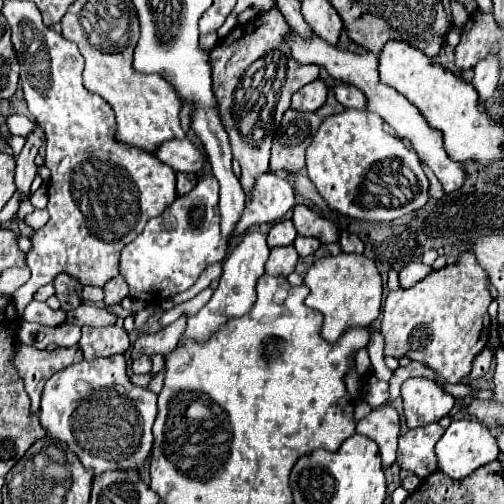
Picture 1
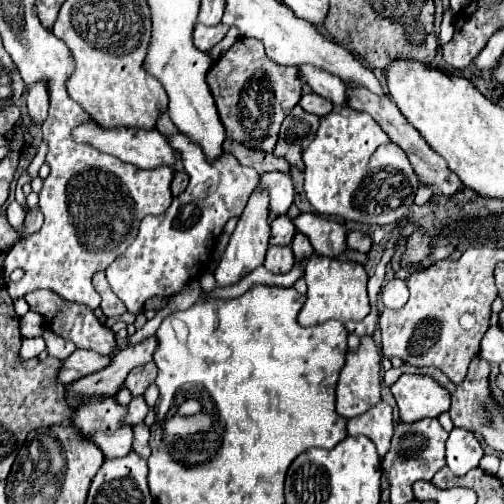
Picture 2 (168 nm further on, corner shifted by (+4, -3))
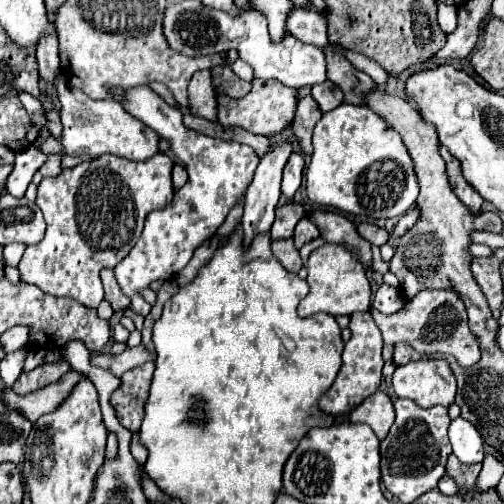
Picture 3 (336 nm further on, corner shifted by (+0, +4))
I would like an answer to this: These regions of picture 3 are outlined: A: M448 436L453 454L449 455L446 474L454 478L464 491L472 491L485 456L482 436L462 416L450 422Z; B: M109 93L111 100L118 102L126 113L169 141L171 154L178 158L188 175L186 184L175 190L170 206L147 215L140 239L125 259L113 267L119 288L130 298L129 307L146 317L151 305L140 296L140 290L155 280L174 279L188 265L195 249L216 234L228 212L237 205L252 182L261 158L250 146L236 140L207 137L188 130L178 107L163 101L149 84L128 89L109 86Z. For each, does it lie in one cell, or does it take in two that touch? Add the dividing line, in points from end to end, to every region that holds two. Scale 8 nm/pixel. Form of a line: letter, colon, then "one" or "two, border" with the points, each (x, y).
A: two, border (452, 454), (464, 464), (480, 463)
B: one

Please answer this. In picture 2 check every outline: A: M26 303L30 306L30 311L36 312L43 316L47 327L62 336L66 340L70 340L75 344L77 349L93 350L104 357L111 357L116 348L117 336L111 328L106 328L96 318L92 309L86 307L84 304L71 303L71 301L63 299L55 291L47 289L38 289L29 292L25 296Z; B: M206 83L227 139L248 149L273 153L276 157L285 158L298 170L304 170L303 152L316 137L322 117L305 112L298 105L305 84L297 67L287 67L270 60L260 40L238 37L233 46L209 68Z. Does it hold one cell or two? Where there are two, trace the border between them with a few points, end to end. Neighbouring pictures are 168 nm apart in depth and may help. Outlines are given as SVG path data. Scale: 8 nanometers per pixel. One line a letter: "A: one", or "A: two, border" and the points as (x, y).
A: one
B: two, border (297, 105), (283, 118), (272, 150), (273, 152)

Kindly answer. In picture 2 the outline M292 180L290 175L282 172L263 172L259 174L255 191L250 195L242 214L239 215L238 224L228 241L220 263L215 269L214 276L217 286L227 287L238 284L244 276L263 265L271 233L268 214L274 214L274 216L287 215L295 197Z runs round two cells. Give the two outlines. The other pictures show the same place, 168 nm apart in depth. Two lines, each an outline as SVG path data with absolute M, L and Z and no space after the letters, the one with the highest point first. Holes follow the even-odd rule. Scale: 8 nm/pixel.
M263 172L259 174L255 191L267 191L269 214L287 215L294 201L295 188L292 177L282 172Z
M253 191L242 214L239 215L238 224L228 241L220 263L215 269L214 276L217 286L227 287L238 284L244 276L263 265L271 233L271 224L268 223L268 208L269 197L267 191Z

